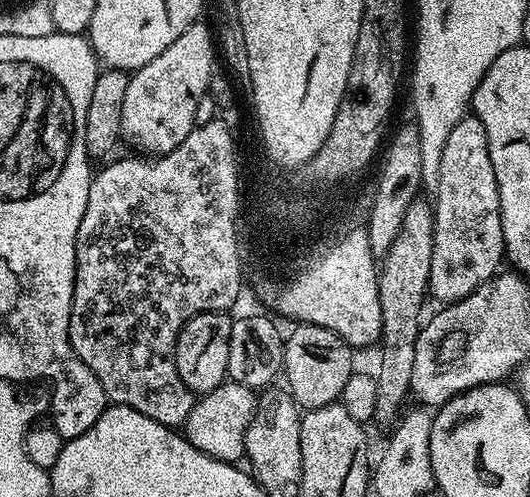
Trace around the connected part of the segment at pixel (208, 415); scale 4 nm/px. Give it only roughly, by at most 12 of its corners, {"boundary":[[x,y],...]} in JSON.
{"boundary":[[224,382],[195,398],[186,440],[237,464],[258,407],[255,388]]}

